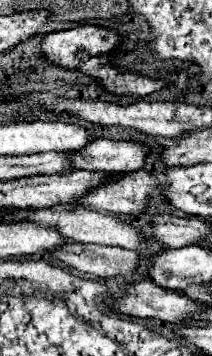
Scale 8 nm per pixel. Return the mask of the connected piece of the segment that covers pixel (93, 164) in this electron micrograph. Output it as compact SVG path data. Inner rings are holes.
M97 138L81 148L81 152L67 152L75 170L91 172L133 172L143 168L147 146L137 142Z

